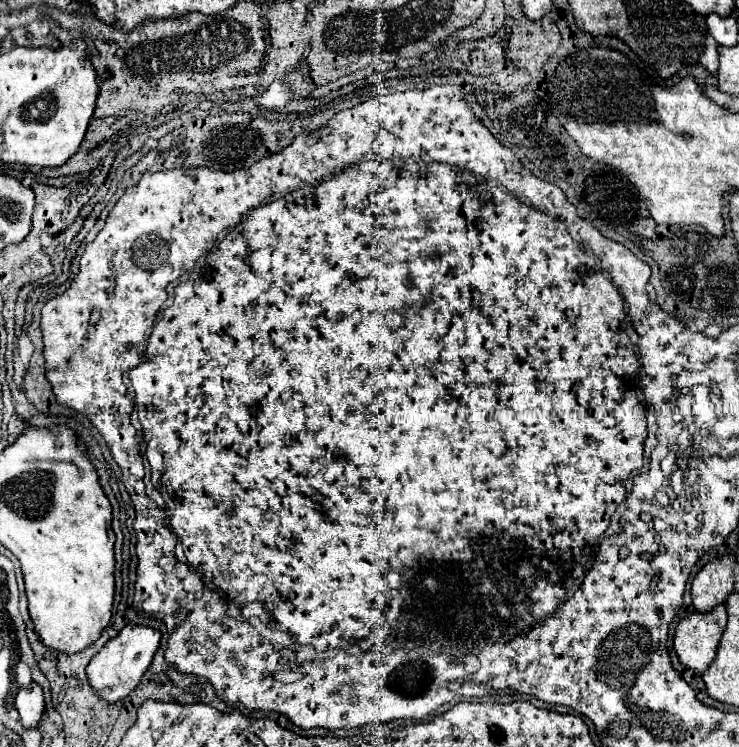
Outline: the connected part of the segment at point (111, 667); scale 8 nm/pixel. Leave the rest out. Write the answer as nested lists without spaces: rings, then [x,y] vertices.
[[[132,624],[124,626],[118,632],[118,636],[112,638],[112,640],[108,640],[104,644],[104,648],[90,660],[90,664],[86,668],[90,686],[100,694],[100,698],[108,700],[110,704],[126,698],[138,686],[142,674],[150,666],[152,656],[158,650],[160,638],[162,638],[162,634],[158,630],[154,630],[154,628],[132,626]]]

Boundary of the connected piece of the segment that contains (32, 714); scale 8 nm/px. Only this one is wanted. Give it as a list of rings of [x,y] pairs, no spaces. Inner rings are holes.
[[[36,682],[20,688],[16,696],[16,710],[20,714],[20,722],[26,728],[34,728],[40,724],[44,714],[44,698],[42,698],[42,688]]]

